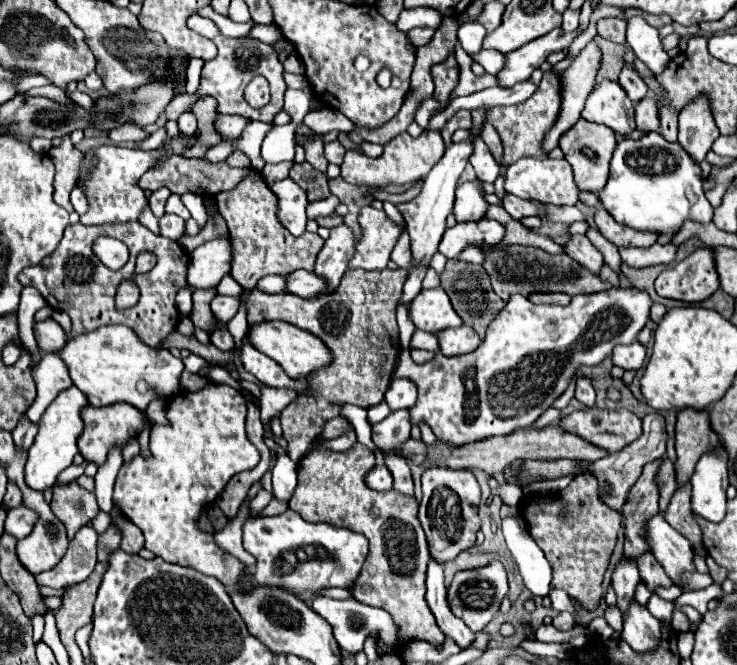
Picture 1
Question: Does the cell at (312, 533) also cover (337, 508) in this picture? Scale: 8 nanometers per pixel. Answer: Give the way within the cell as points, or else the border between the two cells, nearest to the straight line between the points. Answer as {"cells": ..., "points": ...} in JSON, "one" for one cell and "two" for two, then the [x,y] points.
{"cells":"two","points":[[288,509],[297,512],[307,522],[332,524],[362,534],[368,540],[367,556]]}

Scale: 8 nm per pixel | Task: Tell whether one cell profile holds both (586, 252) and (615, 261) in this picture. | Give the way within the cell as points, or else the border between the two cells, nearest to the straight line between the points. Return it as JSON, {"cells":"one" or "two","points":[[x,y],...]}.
{"cells":"two","points":[[587,235],[587,238],[589,238],[589,240],[599,249],[599,252],[601,252],[601,254],[603,255],[604,263]]}

